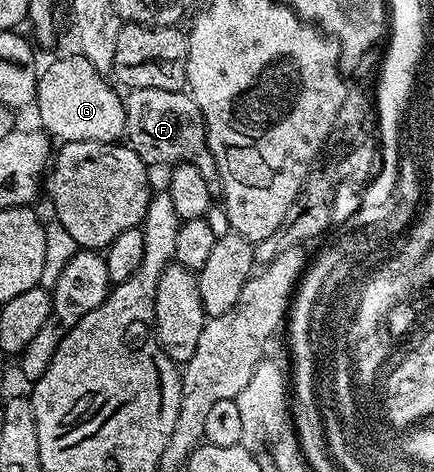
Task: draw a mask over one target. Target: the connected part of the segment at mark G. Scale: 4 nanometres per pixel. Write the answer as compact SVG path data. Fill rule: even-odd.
M78 54L63 56L60 60L53 61L44 72L42 69L38 73L38 78L33 108L34 111L39 111L39 120L43 123L40 124L42 131L48 136L59 142L105 142L106 144L114 144L124 139L124 97L118 96L111 89L112 81L104 73L93 70L93 66L89 66L84 56Z

